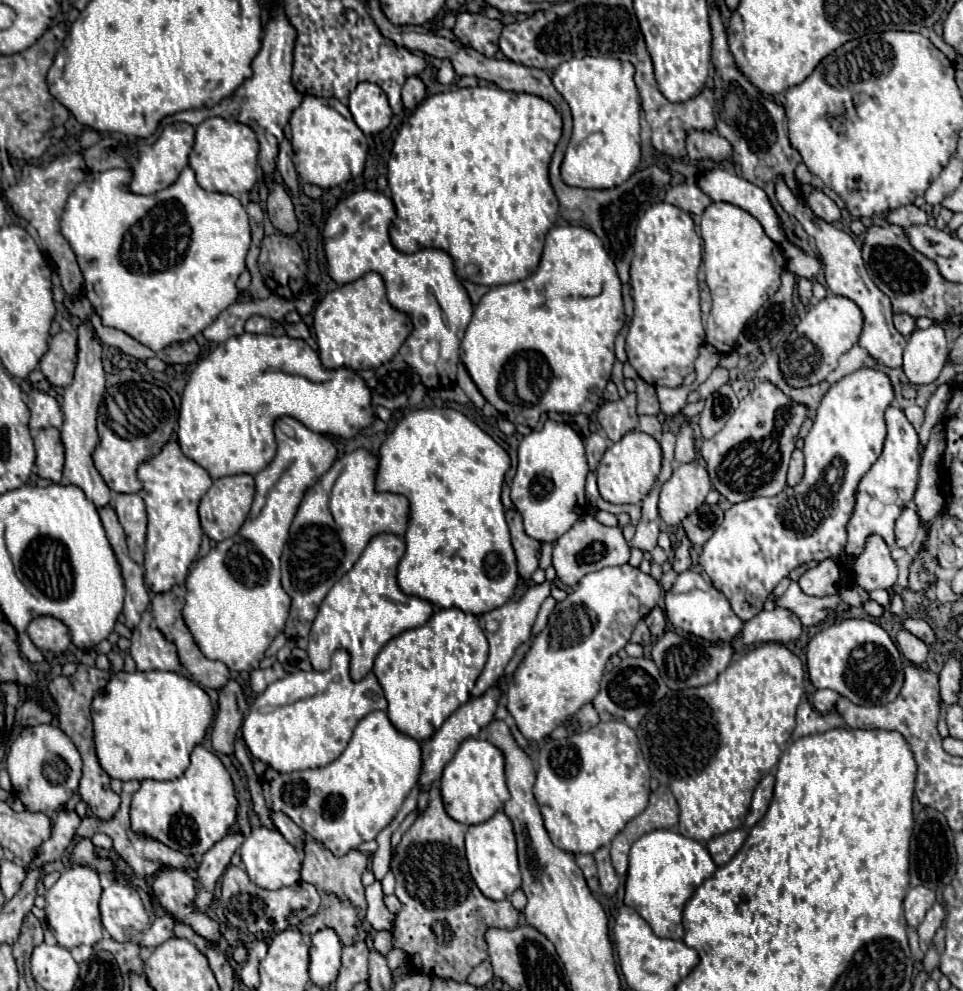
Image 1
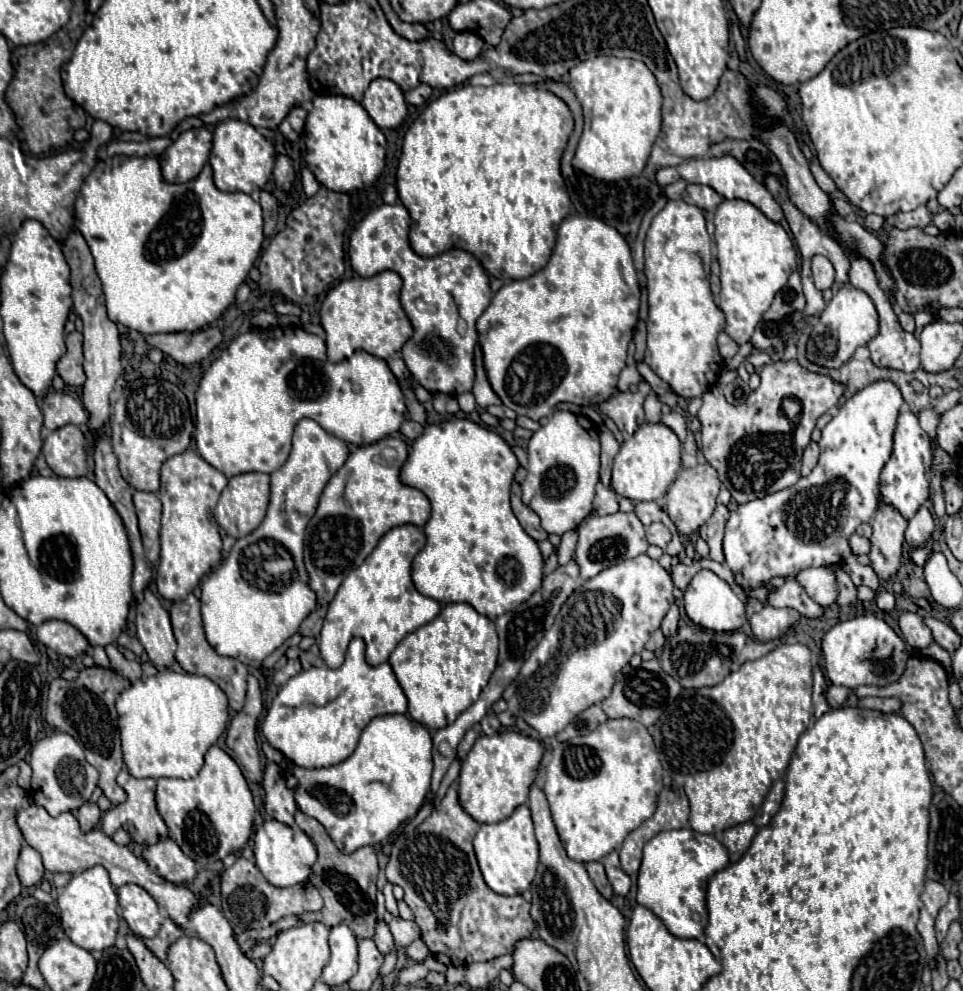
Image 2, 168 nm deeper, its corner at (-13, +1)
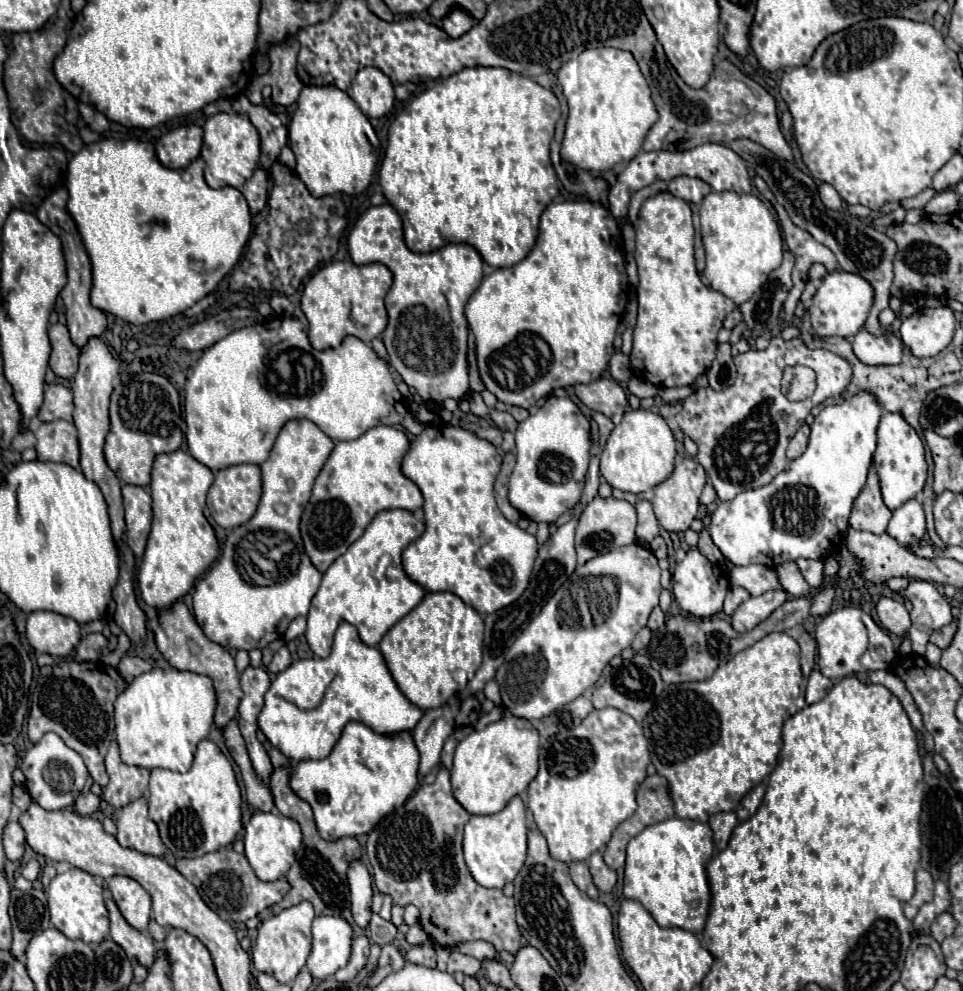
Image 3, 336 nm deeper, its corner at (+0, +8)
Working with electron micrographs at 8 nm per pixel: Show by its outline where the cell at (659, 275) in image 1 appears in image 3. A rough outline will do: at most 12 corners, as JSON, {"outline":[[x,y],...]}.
{"outline":[[648,198],[636,228],[630,364],[690,386],[736,308],[702,284],[688,202]]}

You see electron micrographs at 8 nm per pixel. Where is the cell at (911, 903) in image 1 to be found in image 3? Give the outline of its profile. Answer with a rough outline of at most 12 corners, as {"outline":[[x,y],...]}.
{"outline":[[928,870],[916,872],[916,892],[910,904],[920,908],[934,898],[934,880]]}

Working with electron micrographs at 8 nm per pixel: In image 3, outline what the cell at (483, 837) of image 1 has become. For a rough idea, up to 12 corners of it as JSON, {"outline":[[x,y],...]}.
{"outline":[[520,796],[470,816],[464,858],[484,888],[502,888],[526,860]]}

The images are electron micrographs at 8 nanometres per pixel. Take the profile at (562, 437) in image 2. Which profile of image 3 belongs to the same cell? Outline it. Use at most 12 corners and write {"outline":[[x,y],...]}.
{"outline":[[550,398],[518,424],[510,504],[554,522],[580,500],[590,420]]}

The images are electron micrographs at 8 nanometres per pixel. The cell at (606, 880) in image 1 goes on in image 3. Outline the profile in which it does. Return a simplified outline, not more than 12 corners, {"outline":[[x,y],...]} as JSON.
{"outline":[[600,852],[588,860],[590,874],[600,892],[610,892],[616,872],[604,864]]}

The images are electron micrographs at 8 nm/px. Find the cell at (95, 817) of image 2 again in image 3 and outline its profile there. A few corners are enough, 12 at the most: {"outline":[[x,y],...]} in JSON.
{"outline":[[82,792],[74,808],[80,816],[100,810],[100,796]]}

